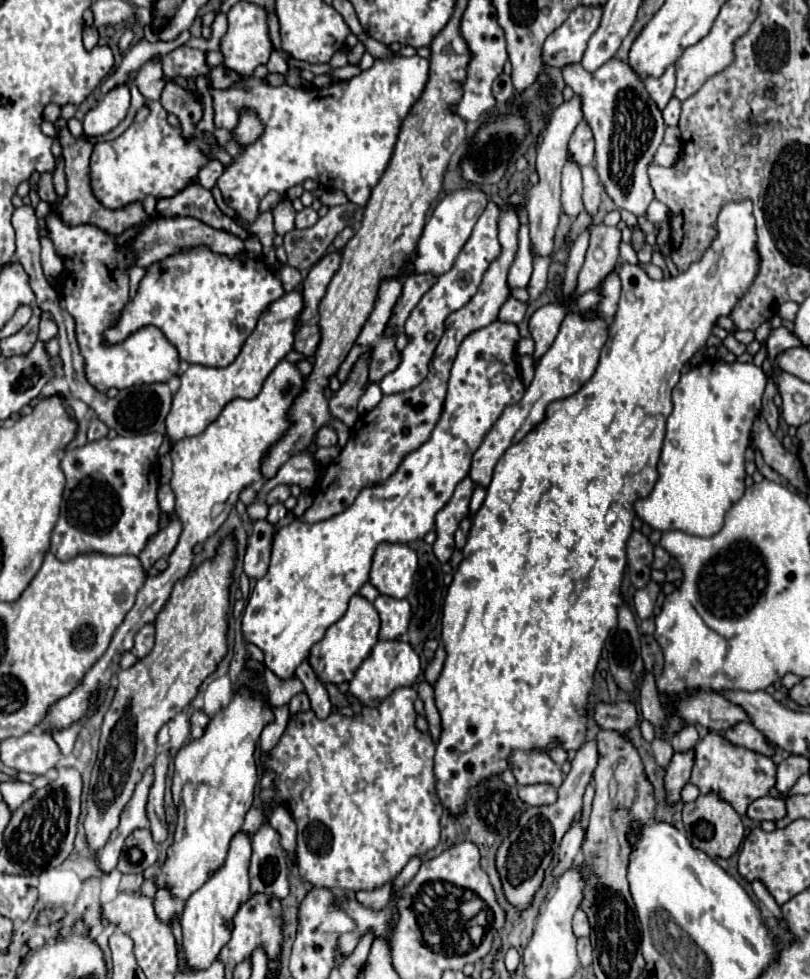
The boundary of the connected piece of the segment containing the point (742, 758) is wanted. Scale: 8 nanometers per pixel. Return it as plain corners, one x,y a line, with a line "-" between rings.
708,732
708,736
704,736
694,746
694,752
696,758
690,784
698,786
702,794
708,794
710,790
718,792
720,798
728,800
740,816
746,816
748,804
752,804
752,800
764,798
776,786
776,764
772,758
734,746
724,740
718,732

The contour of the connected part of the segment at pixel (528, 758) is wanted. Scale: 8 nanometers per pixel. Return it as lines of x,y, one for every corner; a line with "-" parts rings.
516,750
510,754
508,758
510,770
516,776
516,782
520,786
526,784
542,784
542,782
550,782
556,788
562,784
564,776
560,766
556,766
548,754
542,752
524,752
524,750

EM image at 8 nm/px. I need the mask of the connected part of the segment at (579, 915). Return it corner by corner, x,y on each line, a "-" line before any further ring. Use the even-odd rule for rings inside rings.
578,910
574,914
574,934
576,936
588,936
590,934
590,924
588,924
588,918
586,918
584,910

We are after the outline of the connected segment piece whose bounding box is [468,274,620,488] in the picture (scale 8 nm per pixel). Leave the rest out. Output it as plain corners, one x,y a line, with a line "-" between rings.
608,274
606,280
600,284
602,288
602,304
598,310
598,318
590,318
584,320
578,312
572,312
564,318
560,332
554,340
554,344
550,346
550,350
540,358
538,366
536,366
536,374
532,384
526,388
526,394
520,402
504,408
504,412
500,414
500,418
496,420
496,424
488,430
488,436
484,436
482,446
474,452
472,458
472,466
470,466
470,478
476,486
488,488
490,480
492,480
492,472
496,462
500,460
500,456
516,442
520,442
528,432
532,432
546,416
546,408
550,402
560,400
560,398
568,398
572,394
576,394
582,384
594,374
596,366
598,366
598,356
600,350
606,342
606,334
608,334
608,324
612,322
612,316
616,312
616,304
620,298
620,280
616,274

